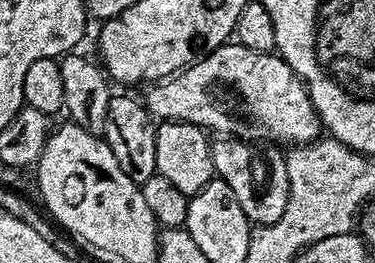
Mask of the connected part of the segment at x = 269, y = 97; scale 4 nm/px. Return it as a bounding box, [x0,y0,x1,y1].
[145,41,321,145]

